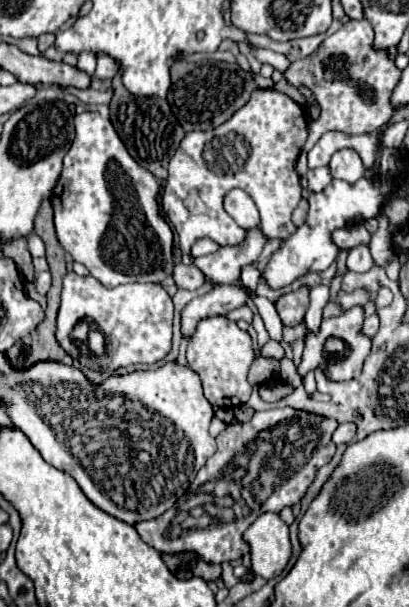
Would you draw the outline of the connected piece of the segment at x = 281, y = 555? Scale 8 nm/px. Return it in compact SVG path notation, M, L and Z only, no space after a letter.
M277 513L259 515L243 533L243 539L251 547L251 567L255 575L273 579L283 571L291 555L291 543L289 527Z

